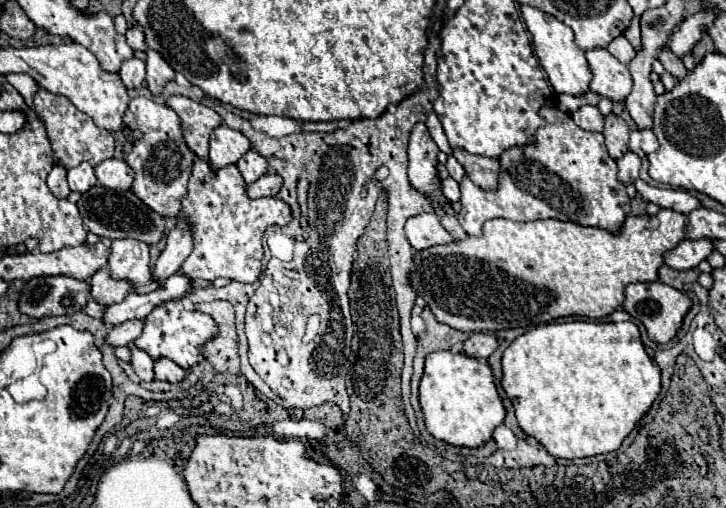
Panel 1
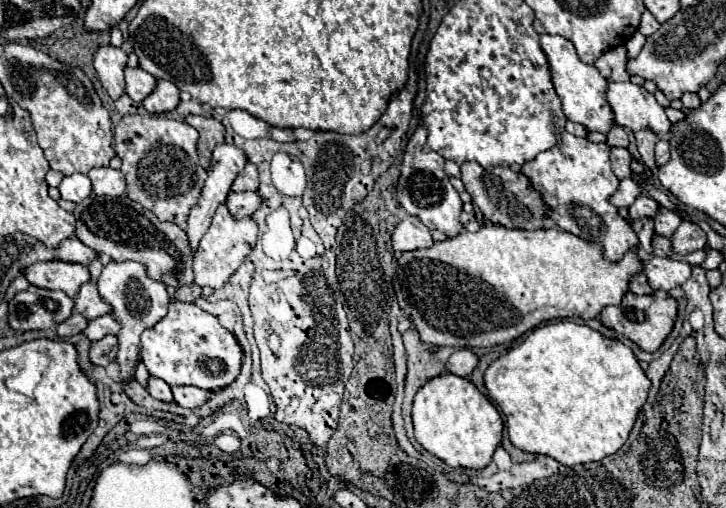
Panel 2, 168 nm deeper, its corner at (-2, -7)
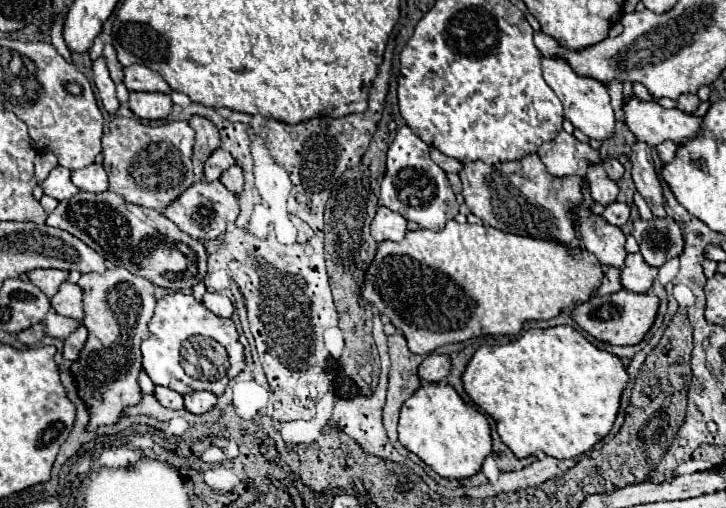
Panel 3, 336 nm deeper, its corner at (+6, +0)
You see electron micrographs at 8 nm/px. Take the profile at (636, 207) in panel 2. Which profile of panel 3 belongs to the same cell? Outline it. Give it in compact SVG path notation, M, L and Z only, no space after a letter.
M612 202L610 206L606 206L606 210L602 212L602 216L610 222L610 224L616 224L616 226L624 226L628 222L628 214L630 214L630 208L626 202Z

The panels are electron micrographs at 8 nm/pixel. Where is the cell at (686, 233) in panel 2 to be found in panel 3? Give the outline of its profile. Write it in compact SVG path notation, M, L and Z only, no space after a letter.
M654 218L650 222L636 220L634 236L644 260L658 268L670 258L682 254L684 248L684 232L672 218Z

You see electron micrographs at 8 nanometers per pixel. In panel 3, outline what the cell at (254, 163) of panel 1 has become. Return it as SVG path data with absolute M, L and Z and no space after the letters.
M238 164L230 166L222 176L220 176L220 182L232 190L234 194L240 194L244 190L244 176L242 176L242 168Z

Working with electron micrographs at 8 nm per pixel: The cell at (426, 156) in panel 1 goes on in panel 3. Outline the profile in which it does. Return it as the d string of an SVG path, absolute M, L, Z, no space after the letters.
M408 126L400 128L396 138L394 138L394 142L390 144L390 150L388 150L388 170L386 170L386 176L382 180L382 194L380 194L380 198L382 198L382 204L386 208L390 208L392 212L398 212L406 220L418 222L422 228L428 228L428 230L434 230L434 232L440 232L444 228L444 224L458 214L458 202L456 202L456 196L454 196L454 192L450 188L446 172L432 162L428 144L424 144Z

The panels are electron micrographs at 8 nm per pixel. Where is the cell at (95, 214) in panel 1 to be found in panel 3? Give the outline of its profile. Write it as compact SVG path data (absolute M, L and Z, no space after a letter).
M78 192L74 198L60 202L46 224L70 232L112 264L124 266L132 274L144 276L162 288L192 288L206 276L206 250L200 240L184 236L184 232L158 210L130 204L114 192Z

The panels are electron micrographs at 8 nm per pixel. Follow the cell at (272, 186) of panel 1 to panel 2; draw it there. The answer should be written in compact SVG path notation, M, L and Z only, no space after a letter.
M246 191L246 193L228 193L226 207L234 219L244 219L250 217L258 207L260 207L260 197L256 191Z

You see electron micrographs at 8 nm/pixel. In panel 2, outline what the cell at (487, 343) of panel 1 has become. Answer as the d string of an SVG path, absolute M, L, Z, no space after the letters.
M460 349L448 359L446 371L452 375L456 373L458 377L470 377L476 365L478 365L478 357L470 349Z

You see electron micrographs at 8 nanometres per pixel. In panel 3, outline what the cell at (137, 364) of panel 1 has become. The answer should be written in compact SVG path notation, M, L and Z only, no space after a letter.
M156 386L156 388L154 388L154 396L156 396L156 400L158 400L162 406L166 406L166 408L170 408L170 410L182 410L182 408L184 408L182 396L180 396L178 392L172 392L170 388L160 388L160 386Z

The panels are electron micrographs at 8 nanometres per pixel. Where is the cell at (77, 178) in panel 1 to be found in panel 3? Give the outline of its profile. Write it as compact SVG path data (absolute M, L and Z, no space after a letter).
M54 168L50 172L50 176L42 182L42 188L44 188L44 194L56 198L56 200L70 200L74 194L78 194L78 188L72 184L70 180L72 172L68 168Z

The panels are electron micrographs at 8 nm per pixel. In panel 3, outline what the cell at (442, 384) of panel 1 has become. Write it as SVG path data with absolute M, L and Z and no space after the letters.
M422 382L420 388L402 404L398 422L400 442L422 462L444 478L468 478L482 468L484 458L492 452L488 418L462 400L454 386L446 382Z

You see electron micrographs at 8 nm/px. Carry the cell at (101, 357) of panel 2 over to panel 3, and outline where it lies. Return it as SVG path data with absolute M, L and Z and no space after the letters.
M80 326L74 334L70 334L66 340L64 340L64 350L62 350L62 356L66 360L76 360L76 356L80 356L80 348L84 348L88 340L88 330L84 326Z

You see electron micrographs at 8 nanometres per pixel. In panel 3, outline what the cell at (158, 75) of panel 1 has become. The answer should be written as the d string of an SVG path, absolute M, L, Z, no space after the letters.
M130 92L128 106L138 118L162 120L172 110L172 98L162 92Z

